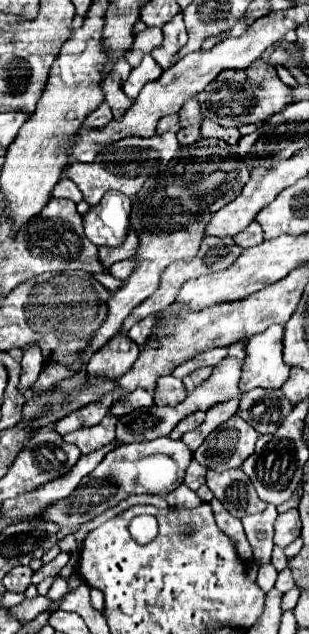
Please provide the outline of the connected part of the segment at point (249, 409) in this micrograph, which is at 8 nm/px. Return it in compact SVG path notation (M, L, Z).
M255 388L243 394L237 416L251 424L259 434L273 434L291 408L291 402L287 402L281 390Z

